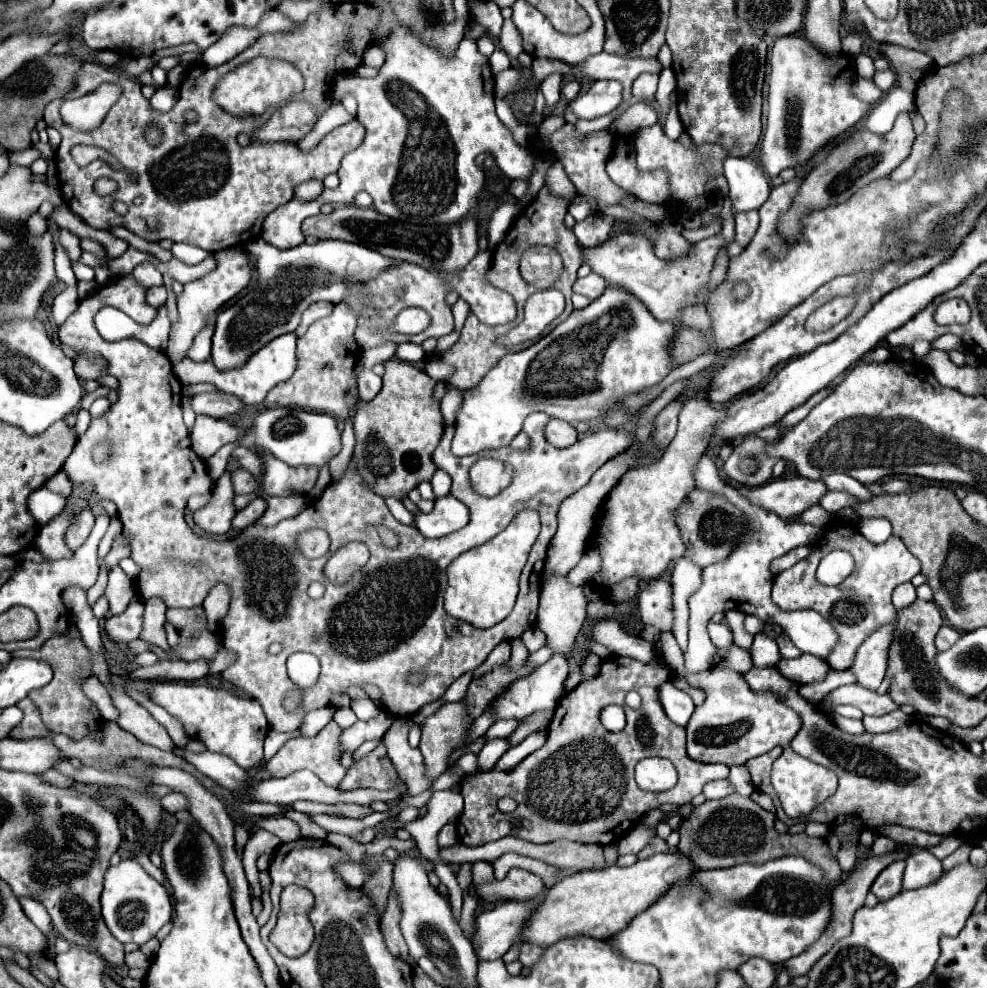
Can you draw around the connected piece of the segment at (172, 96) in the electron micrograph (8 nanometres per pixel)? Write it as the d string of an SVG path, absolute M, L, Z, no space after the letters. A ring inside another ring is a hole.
M164 86L164 88L158 88L154 92L154 96L150 98L150 104L154 110L160 110L160 112L168 112L178 100L178 90L172 88L172 86Z

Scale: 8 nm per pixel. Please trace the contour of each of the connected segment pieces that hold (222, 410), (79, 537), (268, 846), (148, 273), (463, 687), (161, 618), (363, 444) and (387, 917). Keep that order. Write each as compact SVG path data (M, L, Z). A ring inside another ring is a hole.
M222 392L196 394L196 398L192 398L190 404L196 414L206 414L212 418L226 418L230 414L238 414L244 408L244 404L236 396Z
M92 510L76 512L76 516L72 520L72 526L66 532L66 544L68 544L68 548L72 552L86 542L92 526L94 526L94 514L92 514Z
M258 830L256 834L252 834L252 838L248 840L248 844L244 847L242 856L244 871L250 887L253 890L253 895L258 898L258 900L262 900L263 890L259 883L256 856L264 853L272 854L280 845L281 841L277 836L265 830Z
M148 262L140 264L134 268L132 272L136 276L136 280L144 286L144 288L152 288L152 286L162 286L162 274Z
M468 672L455 680L444 693L441 700L444 702L458 702L466 695L468 686L472 681L473 672Z
M150 598L146 602L146 610L144 610L144 632L142 632L142 640L152 642L156 646L160 646L162 650L166 650L174 660L178 660L178 656L174 654L174 650L168 646L166 642L166 632L164 632L164 622L166 622L166 610L168 606L164 604L162 598Z
M390 358L384 362L382 390L374 400L366 402L354 414L356 448L354 458L358 460L360 474L364 474L370 490L382 498L394 496L404 500L412 488L420 482L430 480L436 472L432 452L444 434L444 418L440 402L434 398L436 380L414 364Z
M390 892L388 896L388 906L386 906L386 912L382 916L382 934L384 934L384 940L386 940L386 946L390 950L390 954L410 966L414 966L410 962L410 954L408 954L408 946L404 942L404 936L400 932L400 906L398 906L398 900L394 896L394 892Z

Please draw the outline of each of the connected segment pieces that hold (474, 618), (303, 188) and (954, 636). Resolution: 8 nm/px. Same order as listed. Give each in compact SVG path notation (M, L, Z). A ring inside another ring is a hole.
M530 508L522 510L498 536L450 562L446 570L448 588L444 594L444 606L450 616L466 620L476 628L490 628L512 612L518 594L518 576L538 536L538 520L538 512Z
M308 180L308 182L302 182L298 188L296 188L296 198L300 200L312 200L316 196L320 196L320 192L324 190L324 184L322 180Z
M942 626L936 634L936 648L938 650L944 650L944 648L950 648L956 640L960 638L960 632L952 626Z

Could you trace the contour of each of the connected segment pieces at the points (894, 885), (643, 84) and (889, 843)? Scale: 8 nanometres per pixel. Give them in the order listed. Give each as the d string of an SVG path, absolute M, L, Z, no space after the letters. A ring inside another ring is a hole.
M892 862L888 868L884 868L880 872L880 876L874 880L872 884L872 892L876 894L878 900L888 900L892 896L896 896L902 890L902 872L904 872L904 862Z
M640 74L634 84L632 84L632 94L652 100L656 94L656 86L658 86L658 74Z
M876 836L874 844L872 844L872 854L882 854L886 850L896 850L896 846L898 844L894 840L890 840L888 836Z

